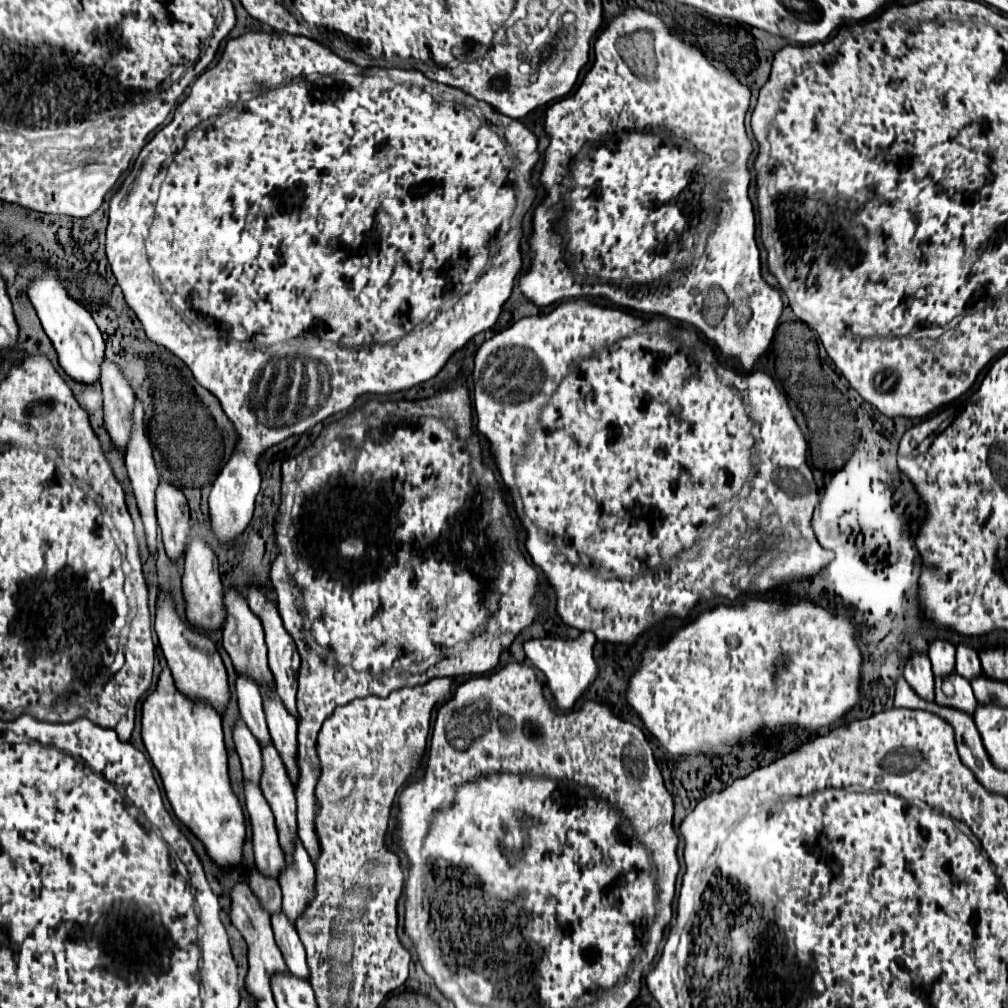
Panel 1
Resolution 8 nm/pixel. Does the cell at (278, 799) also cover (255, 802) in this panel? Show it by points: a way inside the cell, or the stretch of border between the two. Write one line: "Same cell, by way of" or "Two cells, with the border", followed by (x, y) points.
Two cells, with the border (259, 783), (274, 813), (279, 843), (283, 848), (284, 854), (287, 856)

